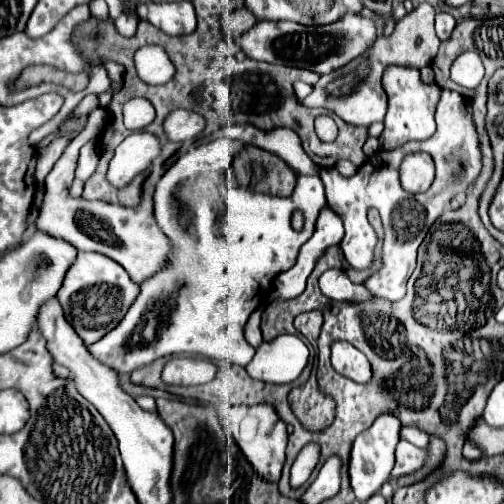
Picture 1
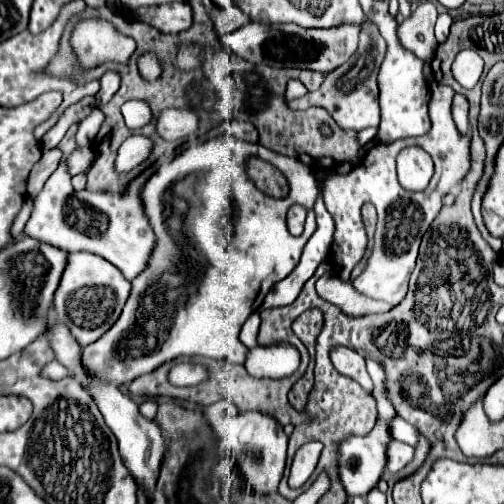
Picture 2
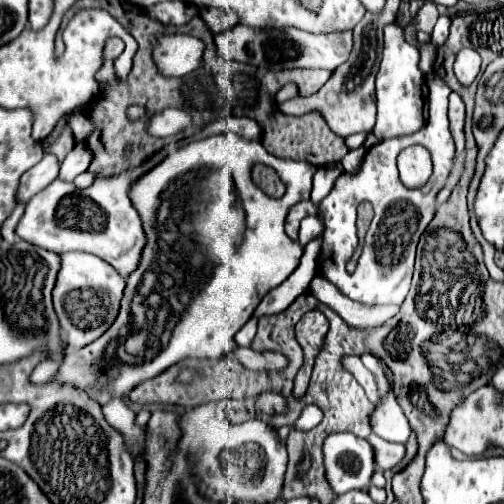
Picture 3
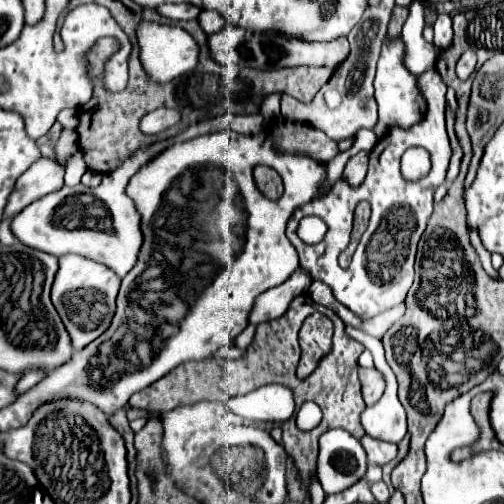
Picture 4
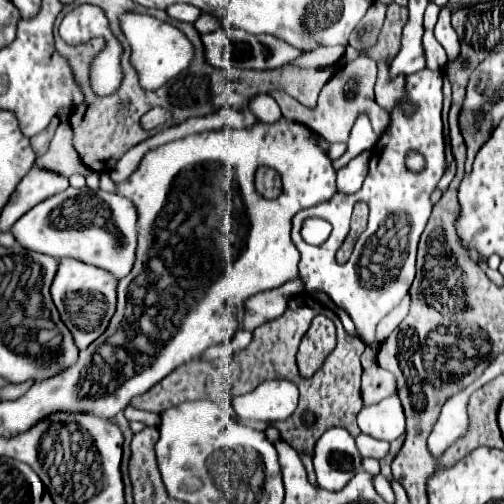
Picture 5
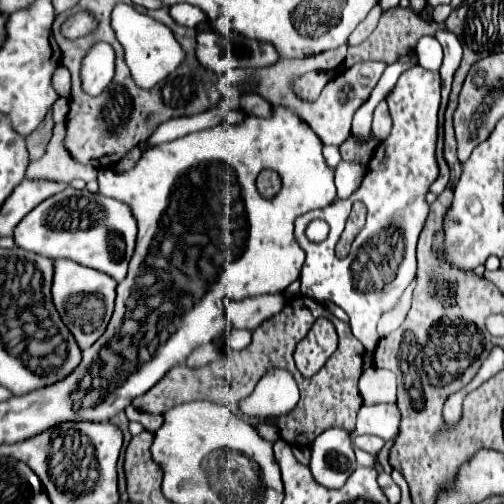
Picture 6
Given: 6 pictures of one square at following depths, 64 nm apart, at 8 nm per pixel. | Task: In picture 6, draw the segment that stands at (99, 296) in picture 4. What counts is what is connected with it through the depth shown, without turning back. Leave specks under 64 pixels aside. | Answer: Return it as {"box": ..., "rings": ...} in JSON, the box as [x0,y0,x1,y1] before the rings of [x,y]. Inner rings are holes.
{"box":[52,260,116,350],"rings":[[[54,260],[52,300],[62,322],[72,332],[82,350],[86,350],[92,342],[96,342],[104,334],[114,310],[114,288],[116,280],[104,272],[80,266],[72,260]]]}

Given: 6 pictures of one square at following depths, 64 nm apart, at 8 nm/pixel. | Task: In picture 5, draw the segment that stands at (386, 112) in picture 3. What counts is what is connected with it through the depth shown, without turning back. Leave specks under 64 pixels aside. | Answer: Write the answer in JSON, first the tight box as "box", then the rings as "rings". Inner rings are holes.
{"box":[376,62,404,112],"rings":[[[378,62],[376,102],[390,112],[404,96],[404,76],[398,76],[398,78],[390,80],[388,78],[388,68],[390,68],[388,62]]]}

